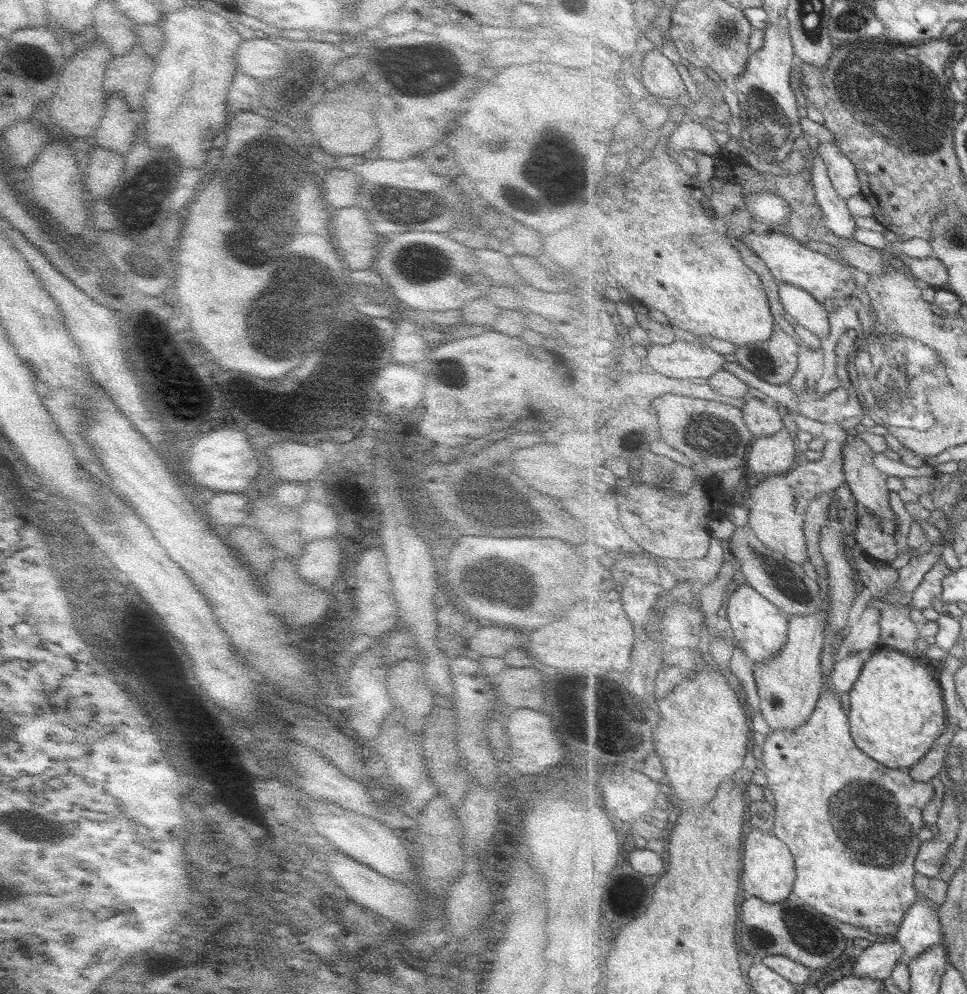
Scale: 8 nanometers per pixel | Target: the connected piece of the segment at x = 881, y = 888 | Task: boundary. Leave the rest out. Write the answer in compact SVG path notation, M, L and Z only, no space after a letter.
M836 642L829 644L828 652L824 652L824 664L828 665L828 672L825 672L824 695L819 700L816 712L804 726L797 728L797 730L770 732L765 740L765 745L762 747L762 762L764 763L763 768L766 769L768 787L774 790L776 802L778 802L778 816L776 816L778 824L776 824L774 832L776 832L776 836L780 836L785 843L788 843L791 851L795 853L798 875L794 892L798 896L801 896L810 906L817 908L822 914L832 918L835 922L853 924L872 934L878 934L878 936L890 936L890 934L896 936L900 932L904 920L907 919L908 912L915 907L920 897L916 888L916 879L919 875L916 863L920 849L923 847L920 832L922 832L922 828L928 826L924 822L924 808L934 800L936 786L932 782L916 781L916 778L912 777L910 769L899 770L882 765L859 747L852 734L851 717L844 710L841 694L830 690L828 682L826 682L826 677L836 671L836 665L842 660L843 656L841 650L836 650Z

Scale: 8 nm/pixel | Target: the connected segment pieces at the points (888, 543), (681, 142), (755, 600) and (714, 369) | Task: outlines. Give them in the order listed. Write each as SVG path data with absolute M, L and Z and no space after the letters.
M869 512L859 521L854 535L857 538L858 544L878 560L890 563L896 560L900 553L902 543L894 531L887 532L882 525L882 521L875 516L874 512Z
M694 120L683 121L668 138L670 150L684 155L684 151L699 151L701 154L713 156L721 154L722 143L716 140L713 130Z
M738 585L729 600L727 615L733 625L736 641L755 664L780 655L788 644L792 615L774 604L759 590L752 588L752 585Z
M679 337L674 344L656 345L648 356L650 366L670 378L712 378L723 370L726 358L706 343L690 343Z

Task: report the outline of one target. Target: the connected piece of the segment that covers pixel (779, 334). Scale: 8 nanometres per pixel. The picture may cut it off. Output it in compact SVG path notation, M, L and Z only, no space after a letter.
M779 324L768 342L738 348L740 364L757 374L762 380L775 385L790 384L798 372L800 345Z

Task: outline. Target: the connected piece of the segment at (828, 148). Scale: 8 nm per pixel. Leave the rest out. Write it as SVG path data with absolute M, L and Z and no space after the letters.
M820 142L816 156L822 156L833 185L843 199L848 201L852 196L862 194L863 182L860 181L856 164L843 152L840 146Z

